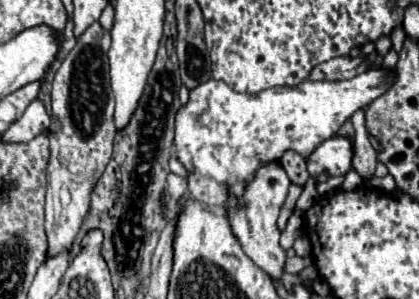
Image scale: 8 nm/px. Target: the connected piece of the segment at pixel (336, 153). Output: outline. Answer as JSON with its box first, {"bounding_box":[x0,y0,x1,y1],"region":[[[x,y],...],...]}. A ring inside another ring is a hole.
{"bounding_box":[306,136,352,176],"region":[[[334,136],[320,144],[316,152],[306,160],[308,172],[312,176],[318,176],[322,172],[328,172],[330,176],[342,176],[352,168],[352,144],[348,138]]]}

